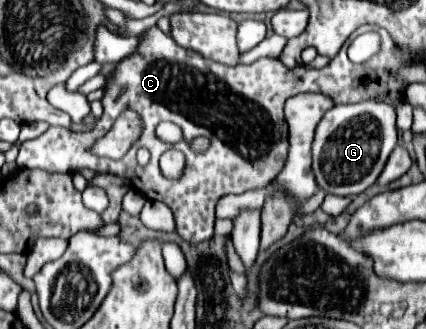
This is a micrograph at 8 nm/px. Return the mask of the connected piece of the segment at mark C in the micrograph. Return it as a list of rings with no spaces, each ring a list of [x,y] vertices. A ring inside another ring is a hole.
[[[152,26],[144,32],[138,50],[126,56],[116,70],[108,76],[104,86],[104,116],[88,132],[74,132],[60,126],[50,126],[42,136],[20,144],[16,164],[20,168],[42,168],[48,172],[76,172],[90,168],[96,174],[114,174],[126,178],[132,188],[142,192],[148,200],[164,202],[176,220],[178,234],[190,242],[202,242],[214,234],[214,206],[224,194],[242,194],[268,186],[284,168],[288,154],[288,132],[284,136],[284,102],[290,96],[302,92],[320,92],[330,96],[336,104],[360,102],[364,98],[380,98],[396,104],[404,98],[408,84],[396,80],[396,72],[402,66],[402,54],[396,50],[392,38],[382,32],[380,52],[364,64],[352,64],[346,56],[350,42],[362,32],[354,32],[342,46],[336,58],[332,58],[320,70],[306,70],[304,66],[286,68],[276,58],[260,58],[252,64],[224,66],[202,58],[194,50],[178,46],[168,34]],[[130,106],[146,124],[142,138],[130,148],[122,160],[94,156],[92,144],[104,136],[114,120]],[[162,120],[170,120],[182,128],[184,138],[176,144],[166,144],[156,136],[156,126]],[[194,136],[210,136],[210,150],[206,154],[194,154],[188,142]],[[146,146],[152,154],[148,166],[138,168],[136,150]],[[168,148],[176,148],[186,156],[186,168],[178,180],[164,178],[158,166],[158,158]]]

